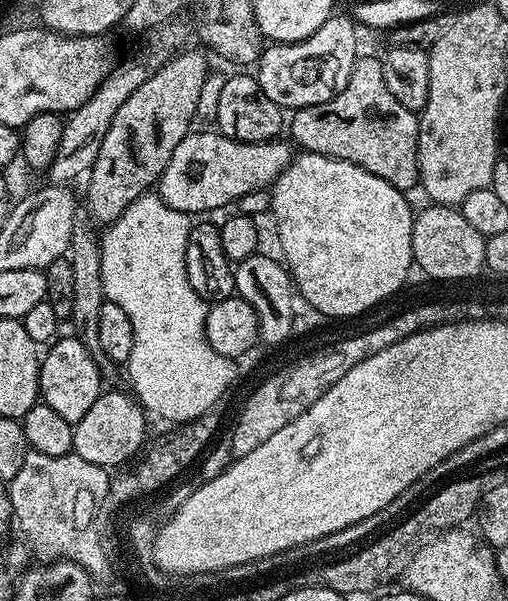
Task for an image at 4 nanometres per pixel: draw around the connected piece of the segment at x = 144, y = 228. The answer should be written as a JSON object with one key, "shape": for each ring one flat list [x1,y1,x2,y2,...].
{"shape":[[146,192,140,194,117,219,108,223,106,230,109,231,99,238,105,297,127,312,131,328,135,328,135,344,131,344,127,363,132,393,146,411,161,410,169,424,193,421,214,409,237,378,238,363,227,356,219,356,205,339,205,317,209,306,191,288,185,268,190,225,190,215,171,208,160,194]]}

